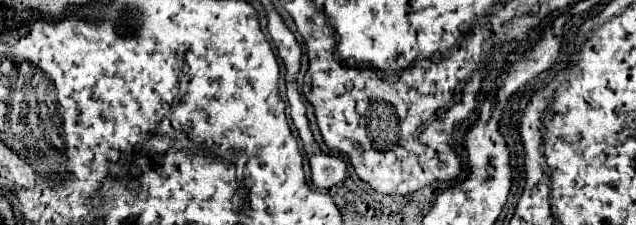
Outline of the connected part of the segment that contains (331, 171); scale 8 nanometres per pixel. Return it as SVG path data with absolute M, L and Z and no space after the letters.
M321 151L309 157L309 167L311 167L311 181L317 189L329 189L339 185L345 179L345 171L347 171L345 161L325 155Z

